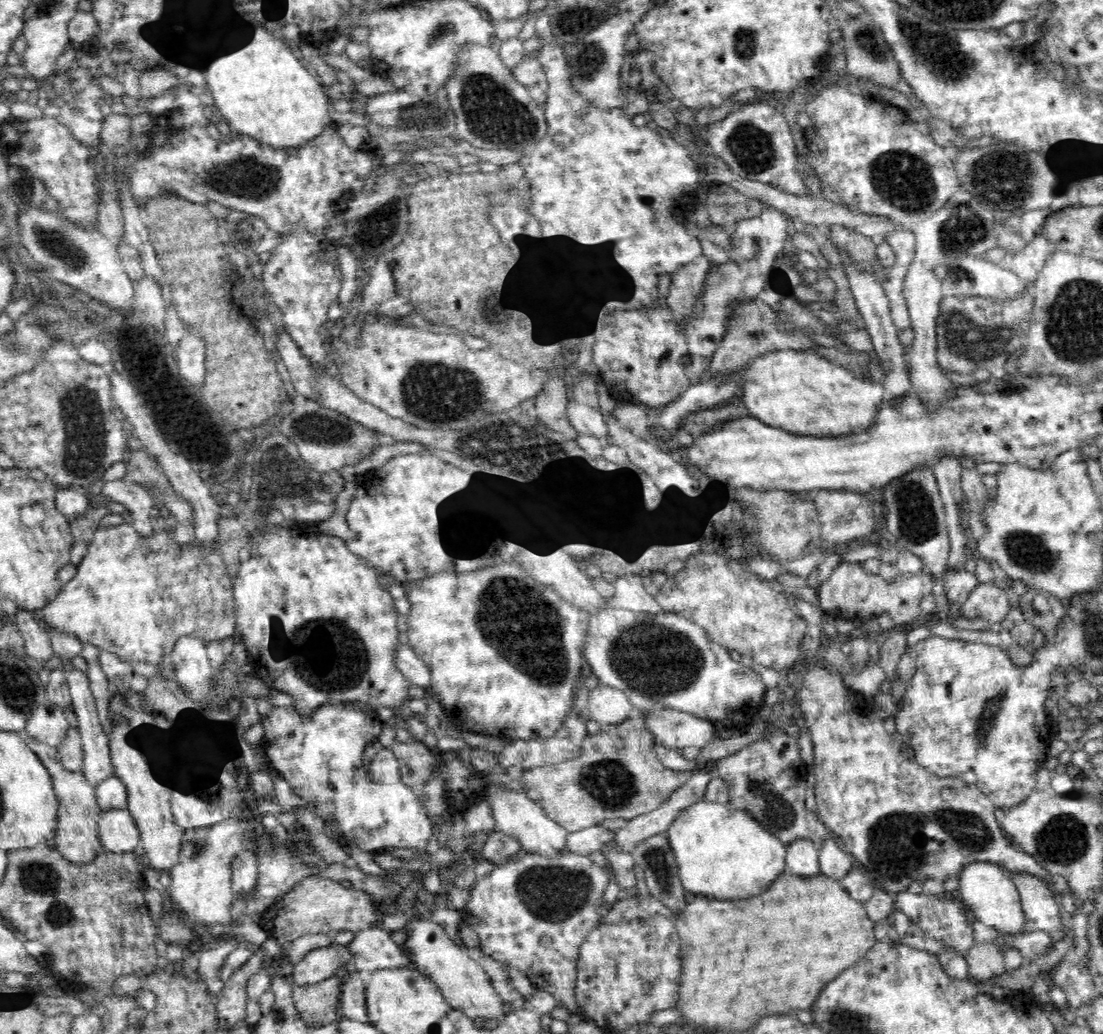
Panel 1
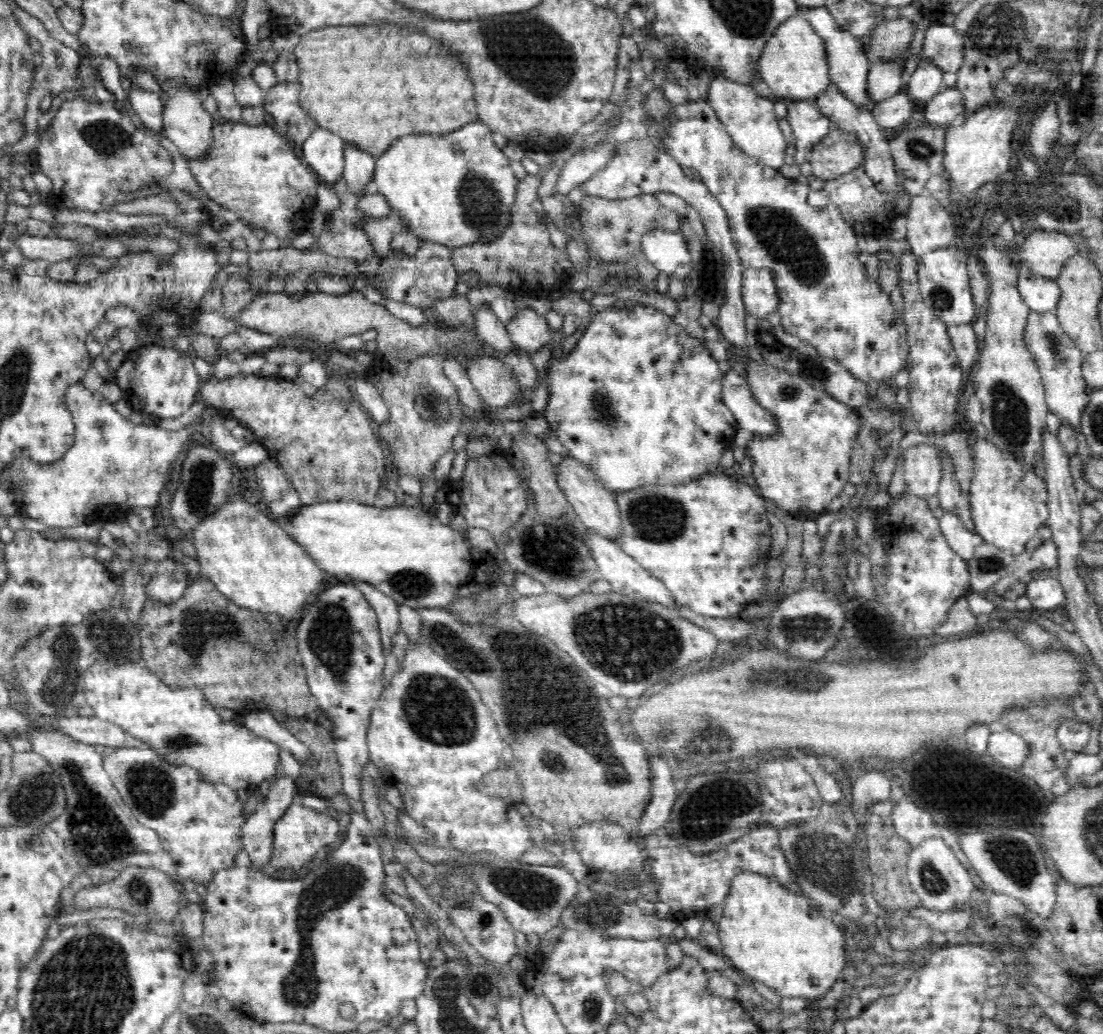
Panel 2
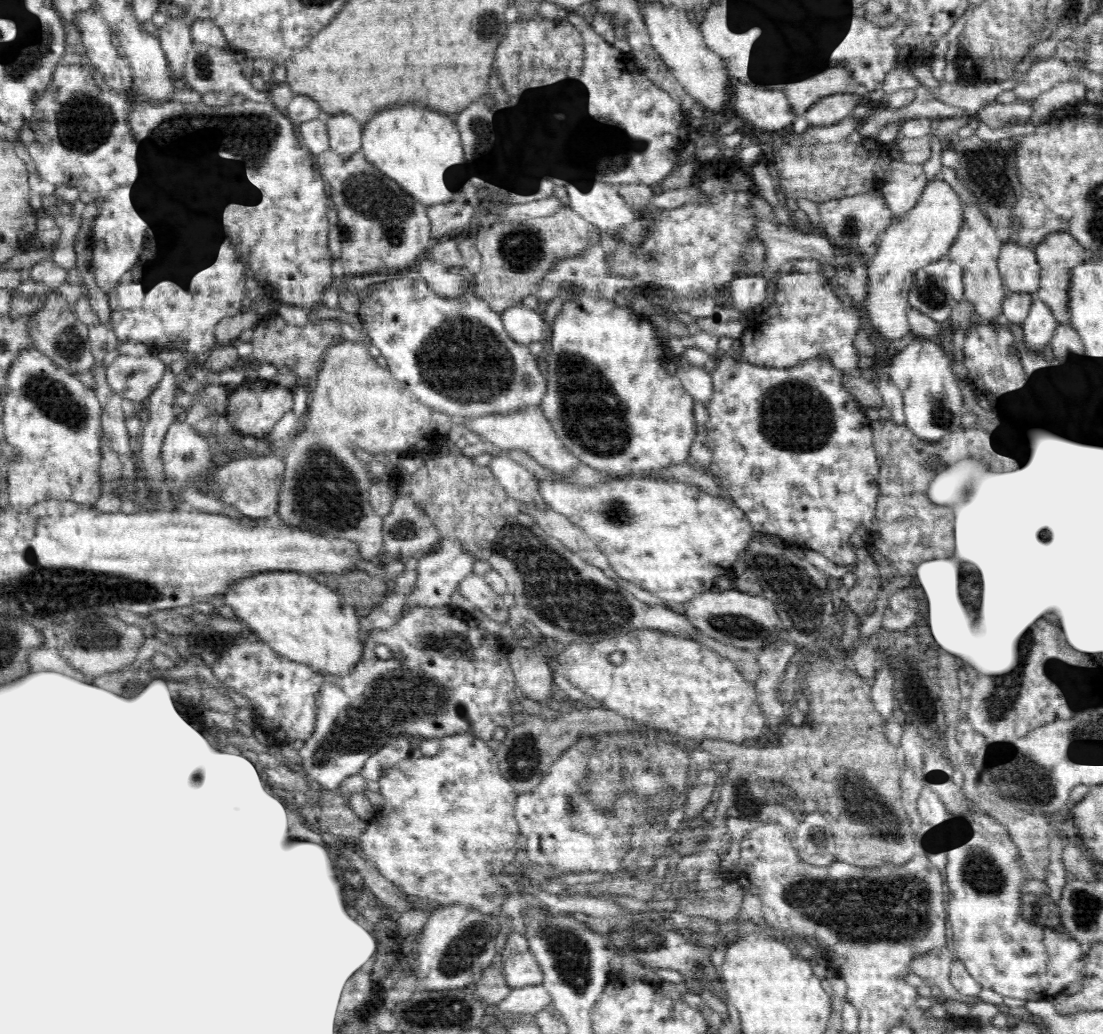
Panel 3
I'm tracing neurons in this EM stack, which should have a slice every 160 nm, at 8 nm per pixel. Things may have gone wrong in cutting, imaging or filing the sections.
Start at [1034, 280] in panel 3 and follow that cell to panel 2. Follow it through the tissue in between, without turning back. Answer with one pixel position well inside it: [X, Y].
[1044, 254]

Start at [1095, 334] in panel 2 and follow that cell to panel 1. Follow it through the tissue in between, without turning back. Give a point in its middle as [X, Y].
[76, 839]

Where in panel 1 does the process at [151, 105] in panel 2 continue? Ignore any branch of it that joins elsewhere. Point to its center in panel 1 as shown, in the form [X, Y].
[1042, 911]

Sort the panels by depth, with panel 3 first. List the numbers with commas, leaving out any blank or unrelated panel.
3, 1, 2

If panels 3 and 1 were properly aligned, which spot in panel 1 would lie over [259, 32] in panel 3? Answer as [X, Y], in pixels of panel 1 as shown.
[907, 958]

